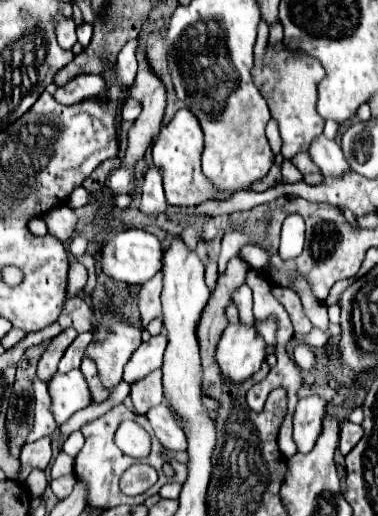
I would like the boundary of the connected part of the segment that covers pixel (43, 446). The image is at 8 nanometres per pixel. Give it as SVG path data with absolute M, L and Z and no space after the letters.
M42 437L34 443L26 443L22 447L22 455L20 455L20 477L26 479L28 473L32 469L46 469L50 463L52 451L50 451L50 437Z

